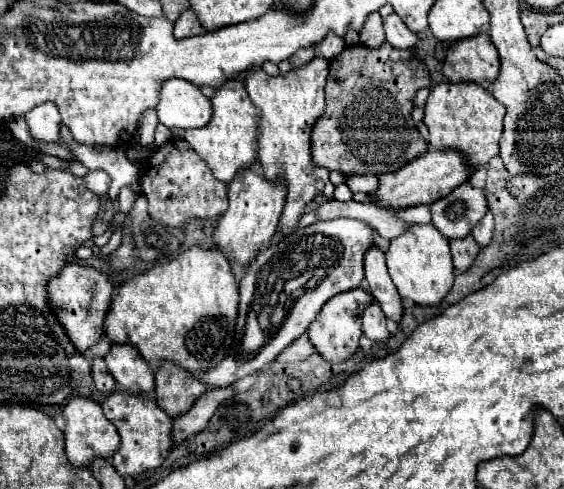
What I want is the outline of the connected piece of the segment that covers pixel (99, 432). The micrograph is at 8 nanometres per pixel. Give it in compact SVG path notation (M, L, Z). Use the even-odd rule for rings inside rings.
M85 397L71 399L63 409L63 417L67 423L65 451L67 451L67 459L71 461L71 465L89 467L95 457L111 459L111 455L115 455L115 451L119 449L117 429L109 423L109 419L101 411L101 405L95 403L93 399L85 399Z

